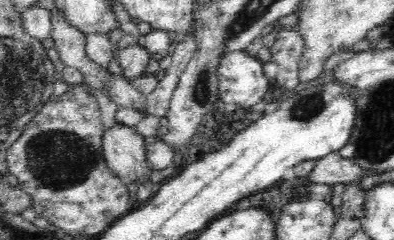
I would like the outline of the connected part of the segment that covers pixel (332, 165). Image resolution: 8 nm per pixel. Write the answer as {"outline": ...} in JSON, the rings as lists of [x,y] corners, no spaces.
{"outline":[[[331,152],[316,161],[311,174],[307,174],[307,182],[317,185],[335,186],[335,184],[347,184],[359,178],[359,176],[374,176],[377,173],[369,173],[365,169],[359,169],[355,163],[342,158],[338,152]]]}

